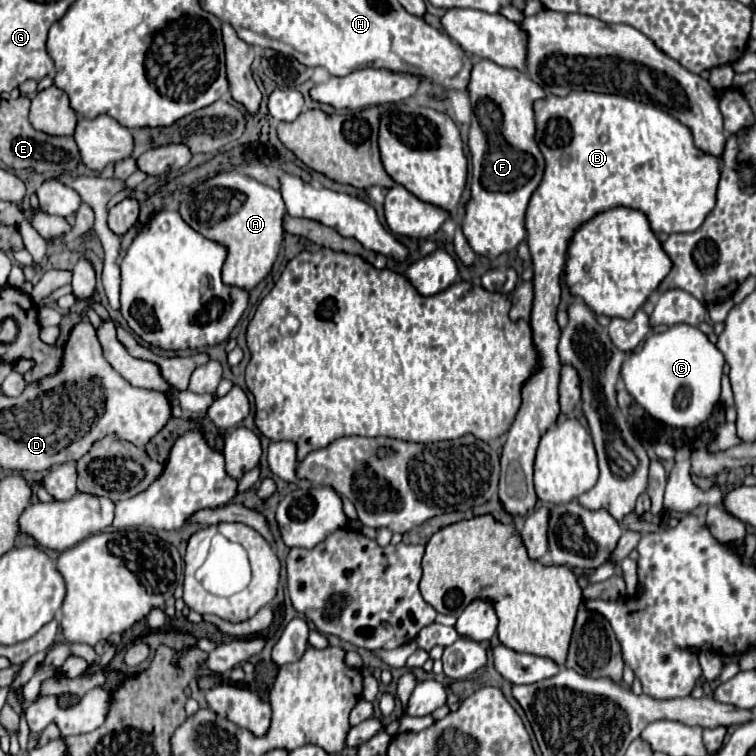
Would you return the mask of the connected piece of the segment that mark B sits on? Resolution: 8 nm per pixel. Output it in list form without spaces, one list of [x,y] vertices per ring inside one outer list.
[[[572,90],[572,94],[568,96],[546,96],[542,98],[540,102],[536,102],[534,106],[534,114],[536,114],[536,144],[540,146],[540,152],[544,154],[544,160],[546,160],[546,168],[544,168],[544,178],[540,182],[540,186],[536,188],[536,192],[532,194],[530,198],[530,204],[528,204],[528,210],[526,210],[526,242],[530,246],[530,256],[532,256],[532,264],[534,264],[534,304],[532,304],[532,314],[530,314],[530,326],[532,326],[532,342],[536,346],[536,352],[538,352],[538,370],[524,382],[522,386],[522,406],[516,414],[516,420],[512,424],[512,428],[508,430],[508,440],[504,444],[504,452],[502,452],[502,474],[500,474],[500,500],[504,504],[504,508],[510,512],[510,514],[520,514],[520,516],[526,516],[534,504],[536,504],[536,492],[534,492],[534,484],[532,484],[532,466],[534,466],[534,456],[536,456],[536,448],[538,448],[538,442],[542,438],[542,434],[556,422],[558,414],[560,414],[560,406],[558,406],[558,380],[560,380],[560,358],[558,358],[558,352],[556,352],[556,346],[558,346],[558,338],[560,338],[560,328],[558,328],[558,322],[556,322],[556,308],[558,308],[558,302],[560,302],[560,274],[564,270],[564,262],[566,262],[566,250],[568,250],[568,242],[574,234],[574,230],[588,222],[594,214],[598,212],[604,212],[604,210],[610,210],[610,208],[616,208],[616,206],[626,206],[626,208],[634,208],[634,210],[640,210],[646,214],[648,222],[650,222],[650,228],[658,234],[658,232],[666,232],[666,234],[672,234],[672,232],[694,232],[700,228],[700,224],[704,222],[704,218],[710,214],[710,210],[714,208],[716,204],[716,186],[718,186],[718,180],[720,180],[720,170],[718,170],[718,158],[710,156],[710,154],[704,154],[700,152],[694,142],[692,142],[692,134],[690,130],[678,122],[676,118],[672,118],[668,112],[660,110],[660,108],[654,108],[652,104],[642,104],[642,102],[634,102],[630,98],[624,98],[624,96],[618,96],[618,94],[598,94],[598,92],[588,92],[588,90],[582,90],[582,92],[576,92]]]

